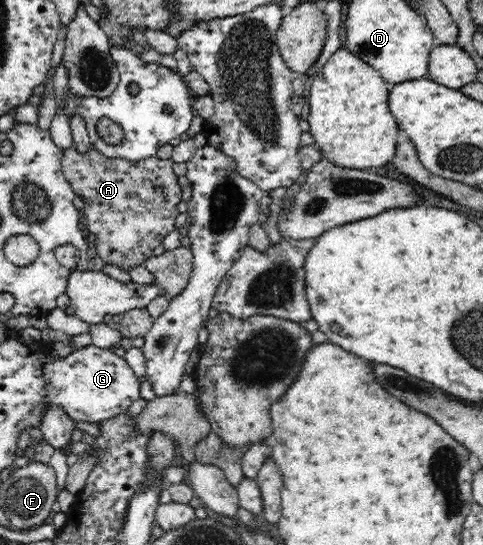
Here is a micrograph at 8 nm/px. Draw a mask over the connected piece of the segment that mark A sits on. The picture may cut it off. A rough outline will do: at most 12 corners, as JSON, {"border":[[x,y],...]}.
{"border":[[64,150],[105,264],[136,266],[174,230],[172,159]]}

